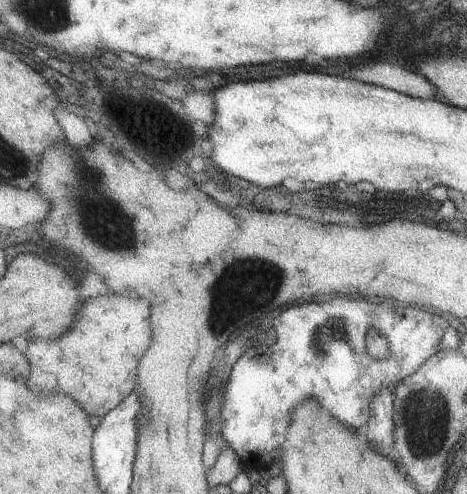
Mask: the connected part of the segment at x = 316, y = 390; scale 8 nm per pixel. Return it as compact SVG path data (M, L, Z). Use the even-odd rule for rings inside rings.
M335 296L335 298L321 298L321 300L313 300L313 302L308 301L305 304L299 304L299 306L289 306L285 312L281 312L272 321L272 328L275 331L276 338L275 342L271 346L262 344L257 347L252 347L247 350L236 360L229 371L228 382L229 382L229 392L225 388L225 394L223 394L223 402L221 402L221 436L223 440L231 447L231 450L242 460L245 466L249 469L258 470L264 469L265 467L271 466L271 464L277 464L279 460L279 452L277 452L277 444L279 444L279 436L277 432L283 432L283 428L287 428L289 424L289 408L295 406L295 402L299 402L301 398L315 398L333 418L337 418L337 422L343 422L347 428L353 428L357 430L367 424L367 419L369 418L369 400L375 396L376 392L379 392L383 386L385 388L392 388L401 382L403 378L411 376L417 372L417 368L429 358L433 356L435 352L439 350L439 342L441 342L441 335L446 331L447 324L443 328L443 320L435 314L427 314L423 312L423 308L417 306L409 306L399 301L388 301L383 304L373 304L373 302L365 302L365 300L349 300L349 298L343 298L343 296ZM375 328L381 336L387 338L387 344L389 344L389 357L385 360L375 360L371 356L367 356L365 352L365 334Z

